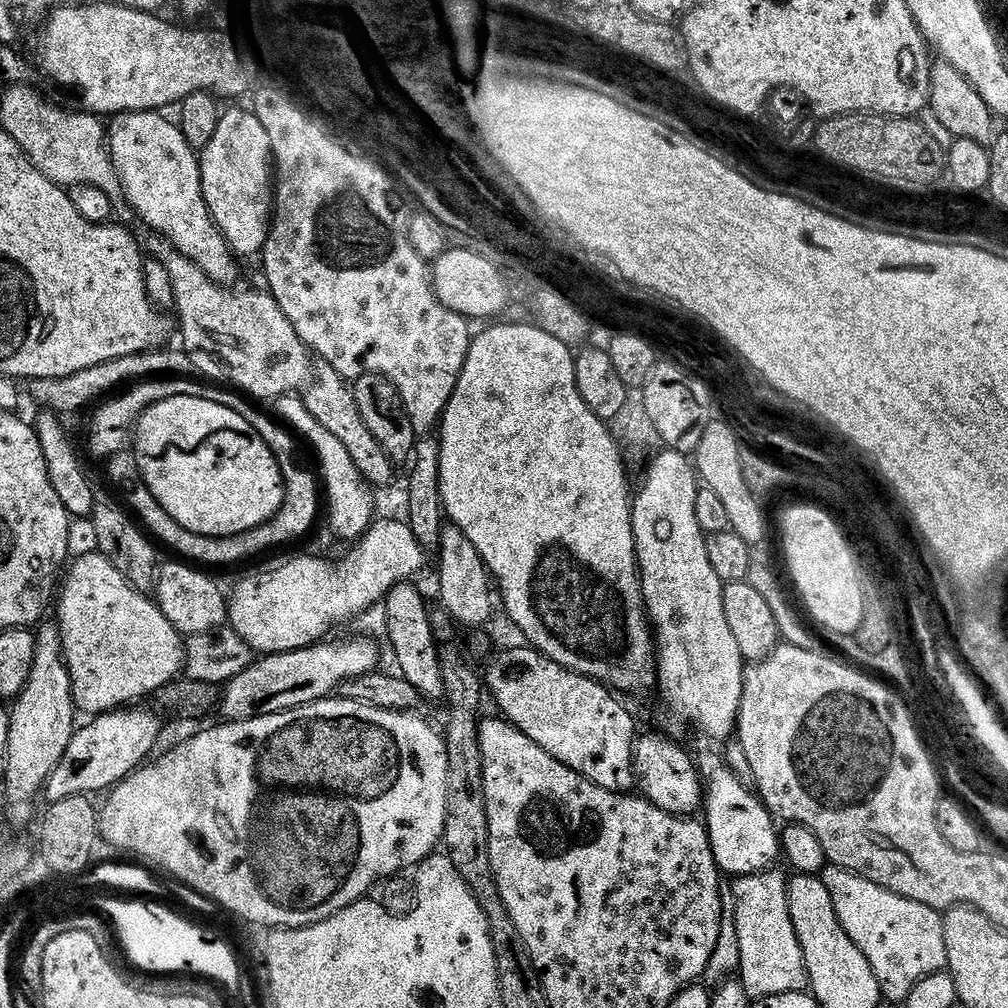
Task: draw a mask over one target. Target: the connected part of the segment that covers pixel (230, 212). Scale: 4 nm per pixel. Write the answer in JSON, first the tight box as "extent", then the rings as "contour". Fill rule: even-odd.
{"extent":[199,109,274,257],"contour":[[[227,109],[199,158],[202,194],[218,230],[237,257],[259,257],[274,219],[274,161],[266,126],[258,122],[255,111]]]}

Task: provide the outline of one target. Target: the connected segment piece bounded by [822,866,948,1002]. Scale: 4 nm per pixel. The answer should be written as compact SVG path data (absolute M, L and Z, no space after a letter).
M825 867L822 879L826 890L830 892L836 917L842 930L846 930L846 934L854 942L854 946L862 952L866 962L870 964L870 970L874 970L874 978L878 978L880 994L885 1001L907 1001L908 995L918 984L925 983L932 978L935 972L943 973L947 969L944 916L941 913L936 912L930 906L922 906L920 902L914 902L910 898L902 898L898 894L870 882L864 876L847 872L844 868Z

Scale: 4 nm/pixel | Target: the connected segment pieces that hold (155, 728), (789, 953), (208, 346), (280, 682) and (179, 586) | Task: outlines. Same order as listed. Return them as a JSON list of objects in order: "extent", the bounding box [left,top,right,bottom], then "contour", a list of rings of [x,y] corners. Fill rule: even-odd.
[{"extent":[46,706,160,801],"contour":[[[128,706],[115,712],[99,713],[95,718],[89,719],[92,721],[85,728],[77,727],[73,731],[70,746],[66,746],[63,758],[46,781],[46,796],[48,792],[49,801],[93,794],[92,792],[107,793],[141,767],[157,751],[155,748],[160,740],[160,720],[150,709],[140,707],[144,706]]]},{"extent":[732,870,807,1000],"contour":[[[776,870],[757,872],[755,876],[742,876],[732,888],[732,900],[736,903],[736,921],[734,921],[737,948],[737,975],[745,995],[757,1000],[772,997],[774,994],[801,992],[807,987],[804,959],[801,946],[790,918],[788,905],[788,880],[780,877]]]},{"extent":[146,235,314,402],"contour":[[[153,235],[151,239],[148,248],[146,244],[146,252],[151,259],[162,262],[166,274],[170,274],[178,336],[180,332],[184,339],[183,351],[191,358],[195,371],[209,376],[212,379],[209,381],[217,385],[239,390],[253,401],[273,402],[309,383],[314,368],[310,349],[298,338],[290,318],[282,314],[271,294],[264,290],[260,293],[232,292],[236,290],[215,284],[161,236]]]},{"extent":[218,640,377,721],"contour":[[[344,640],[341,644],[321,642],[293,652],[264,654],[249,663],[242,674],[223,685],[218,712],[225,721],[249,720],[266,714],[278,714],[327,700],[340,685],[367,672],[377,671],[376,648],[368,640]]]},{"extent":[154,562,228,637],"contour":[[[187,562],[159,565],[155,573],[156,593],[154,599],[160,605],[164,617],[176,627],[181,637],[206,636],[225,627],[228,618],[228,600],[207,571]]]}]

